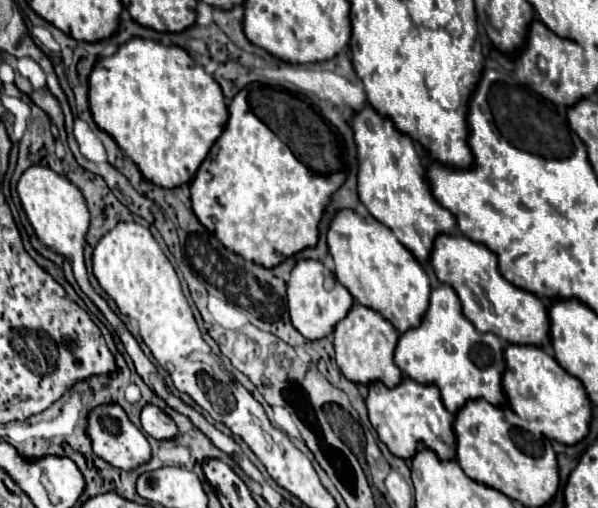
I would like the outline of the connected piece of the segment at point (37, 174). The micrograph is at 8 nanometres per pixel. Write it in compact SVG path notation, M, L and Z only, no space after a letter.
M34 165L34 167L30 167L30 169L26 169L24 173L22 173L22 177L20 177L20 181L18 181L18 187L16 187L16 191L18 191L18 197L20 197L20 201L22 201L22 207L24 207L24 211L26 211L26 217L28 217L28 221L30 221L30 225L34 227L34 231L36 231L36 235L38 235L38 239L48 247L48 249L52 249L52 251L56 251L58 255L62 255L62 257L66 257L70 263L72 263L72 269L74 269L74 277L76 277L76 281L78 281L78 285L80 285L80 289L92 299L92 303L102 311L102 315L108 319L108 323L114 327L114 331L116 331L116 335L120 337L120 341L124 343L124 349L126 349L126 353L130 355L130 359L134 361L134 367L136 367L136 371L138 371L138 375L144 379L144 383L158 395L158 397L162 397L172 409L176 409L178 413L182 413L182 415L186 415L192 423L194 423L194 427L196 429L200 429L220 451L224 451L224 453L228 453L230 457L236 457L236 463L238 465L244 465L242 469L250 475L250 477L258 477L260 475L260 471L256 469L256 467L252 467L252 463L248 461L248 459L244 459L244 453L242 453L242 449L240 449L240 445L232 439L232 437L228 437L228 435L224 435L224 433L220 433L216 427L212 427L196 409L192 409L192 407L188 407L188 405L184 405L180 399L172 399L172 393L166 389L166 385L164 385L164 381L162 379L156 379L156 367L152 365L152 361L142 353L142 349L140 349L140 345L138 345L138 341L132 337L132 333L124 327L124 323L110 311L110 307L104 303L104 299L90 287L90 281L88 281L88 273L86 273L86 265L84 265L84 235L86 235L86 231L88 231L88 221L90 221L90 215L88 215L88 209L86 209L86 201L84 201L84 195L80 193L80 189L76 189L66 177L62 177L62 175L58 175L58 173L54 173L52 169L48 169L48 167L38 167L38 165Z

